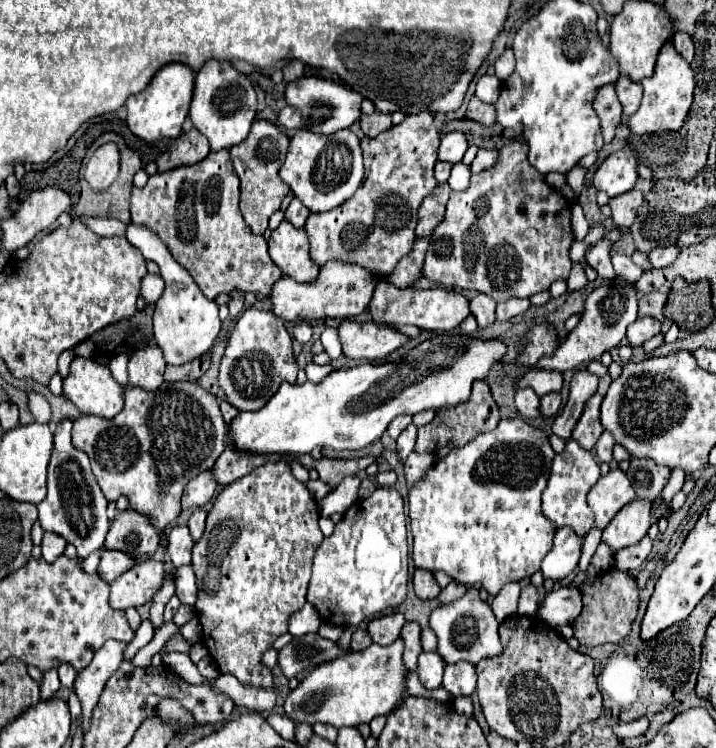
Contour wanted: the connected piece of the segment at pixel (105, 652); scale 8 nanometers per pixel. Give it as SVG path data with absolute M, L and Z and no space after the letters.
M108 640L102 646L102 650L98 650L98 654L94 654L94 660L90 662L90 666L86 666L86 670L80 670L76 674L74 692L76 692L76 696L80 698L80 704L82 704L84 732L90 726L90 714L92 714L94 706L98 704L98 696L104 690L106 680L122 664L124 648L126 648L126 644L116 642L116 640Z

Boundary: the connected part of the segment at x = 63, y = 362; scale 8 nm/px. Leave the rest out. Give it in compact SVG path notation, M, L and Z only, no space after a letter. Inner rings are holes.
M66 350L60 354L60 360L58 360L58 374L60 376L68 376L68 370L70 370L70 362L74 360L74 352L72 350Z

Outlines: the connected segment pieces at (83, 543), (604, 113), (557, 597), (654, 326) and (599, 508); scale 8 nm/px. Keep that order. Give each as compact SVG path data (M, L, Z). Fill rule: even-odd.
M62 420L54 432L54 450L48 464L48 496L38 504L38 522L44 530L52 530L54 534L60 534L68 544L72 544L80 558L86 558L104 546L104 538L110 526L106 518L108 500L104 498L90 470L88 456L72 446L70 430L72 420Z
M608 84L600 88L596 100L594 100L594 110L600 116L600 126L602 126L602 136L604 142L612 142L618 124L622 122L622 104L614 92L614 86Z
M578 588L552 590L540 608L540 618L550 626L572 624L582 606L582 592Z
M644 316L644 318L638 318L636 322L632 322L628 326L628 342L632 348L636 346L642 346L646 340L650 340L652 336L656 336L660 332L660 322L656 318L650 318L650 316Z
M620 468L610 470L606 476L600 476L596 486L588 492L588 504L596 514L596 526L604 530L634 496L634 488Z

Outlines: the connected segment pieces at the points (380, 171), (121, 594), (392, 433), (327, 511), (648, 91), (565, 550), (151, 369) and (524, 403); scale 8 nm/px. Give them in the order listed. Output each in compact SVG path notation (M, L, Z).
M420 112L406 116L402 124L392 126L386 130L386 134L378 134L376 138L364 138L362 140L362 152L364 152L364 180L362 186L346 200L342 206L328 210L328 212L312 212L306 220L304 230L308 232L310 240L310 256L320 266L326 264L332 258L340 258L344 262L356 262L368 270L372 270L378 278L386 278L398 260L406 256L412 250L412 244L416 240L414 228L418 222L418 208L420 202L436 188L434 178L434 164L436 164L436 152L438 152L440 136L438 128L434 126L434 118L430 112Z
M142 560L110 584L110 608L128 610L138 608L154 598L164 580L164 564L156 560Z
M398 416L398 418L395 418L389 425L387 432L389 436L396 440L398 436L400 436L400 430L404 430L406 428L406 424L412 420L412 416Z
M356 475L345 477L330 496L326 496L318 502L320 514L322 516L330 516L330 514L336 514L336 512L344 514L344 510L348 510L354 502L358 501L360 483L361 480Z
M666 42L658 54L658 62L654 68L654 74L650 78L642 80L644 86L644 98L636 114L632 114L626 120L626 126L634 134L654 134L654 132L676 132L690 110L692 104L692 92L694 92L694 72L690 64L684 62L684 58L676 52L672 42Z
M558 528L554 536L554 548L546 554L542 562L544 578L566 578L578 566L582 542L584 538L578 536L572 528Z
M158 346L136 350L128 362L128 384L144 390L158 390L164 374L164 358Z
M532 388L516 390L516 408L528 420L538 418L540 416L540 396Z

